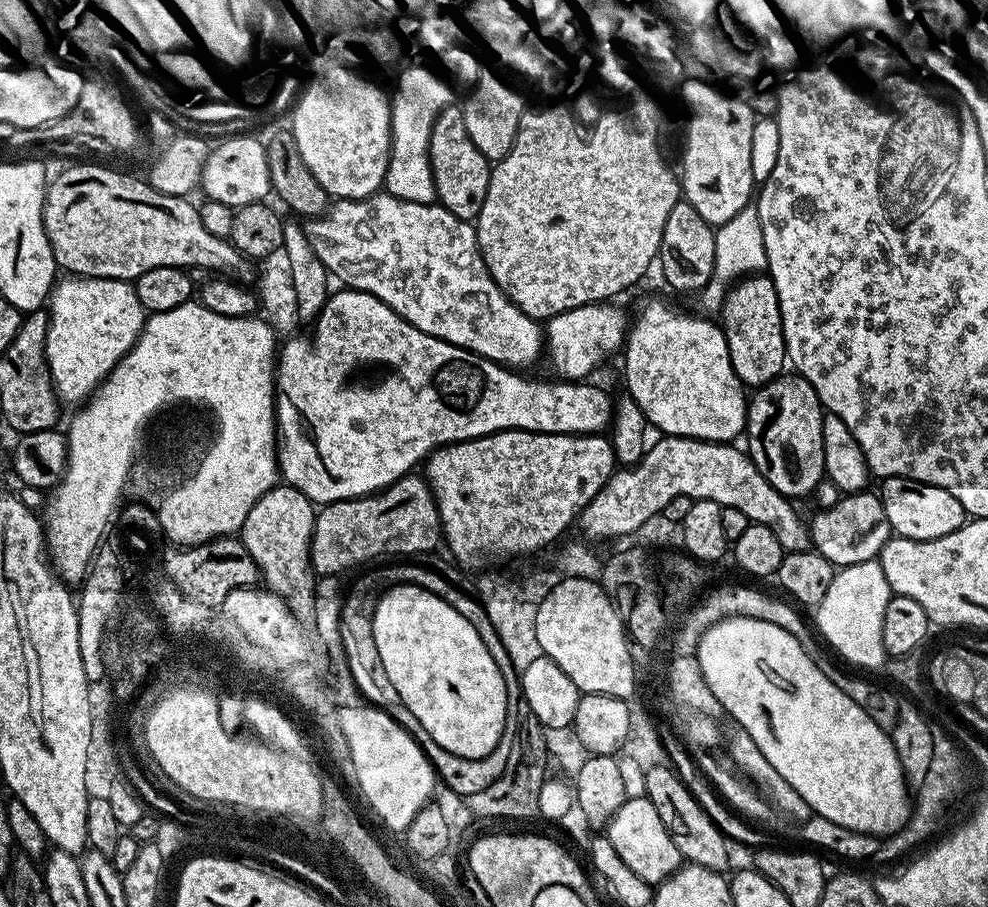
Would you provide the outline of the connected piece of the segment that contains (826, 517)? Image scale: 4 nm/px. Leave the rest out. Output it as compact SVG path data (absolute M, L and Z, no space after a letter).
M872 490L841 495L837 504L829 508L821 508L815 514L817 516L810 520L811 547L820 552L822 558L826 558L831 564L836 565L837 569L877 559L886 546L886 542L894 535L879 495Z

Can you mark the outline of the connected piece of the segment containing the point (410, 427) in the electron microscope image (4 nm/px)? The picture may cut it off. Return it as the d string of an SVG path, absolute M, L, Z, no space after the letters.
M355 290L333 291L324 308L314 321L312 340L308 336L296 336L283 341L278 352L275 387L278 389L276 414L278 417L278 472L285 485L297 488L317 506L333 504L339 500L356 500L360 496L371 496L382 488L389 488L395 480L409 475L416 463L427 461L437 448L456 446L466 440L477 440L479 436L489 436L495 432L509 432L517 428L523 432L542 434L562 434L563 436L595 436L603 433L611 425L614 405L612 400L592 382L573 382L561 379L560 384L548 380L527 380L524 374L494 360L487 360L476 352L467 352L445 340L434 338L406 322L390 306L386 306L374 294Z

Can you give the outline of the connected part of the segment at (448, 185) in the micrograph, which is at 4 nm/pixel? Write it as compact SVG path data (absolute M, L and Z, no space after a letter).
M449 106L443 108L432 127L428 143L428 161L432 167L432 181L436 187L436 198L450 214L472 222L482 210L482 202L486 198L490 162L470 142L470 134L466 134L466 118L463 107Z

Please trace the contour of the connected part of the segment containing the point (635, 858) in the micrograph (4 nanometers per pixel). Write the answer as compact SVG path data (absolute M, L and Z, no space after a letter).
M639 794L633 800L632 797L625 799L624 805L608 821L606 835L610 846L618 850L618 858L622 858L622 862L626 862L626 866L630 866L630 870L642 878L642 882L658 886L682 867L682 857L678 846L674 846L674 838L670 838L662 818L658 818L654 803L644 794Z

